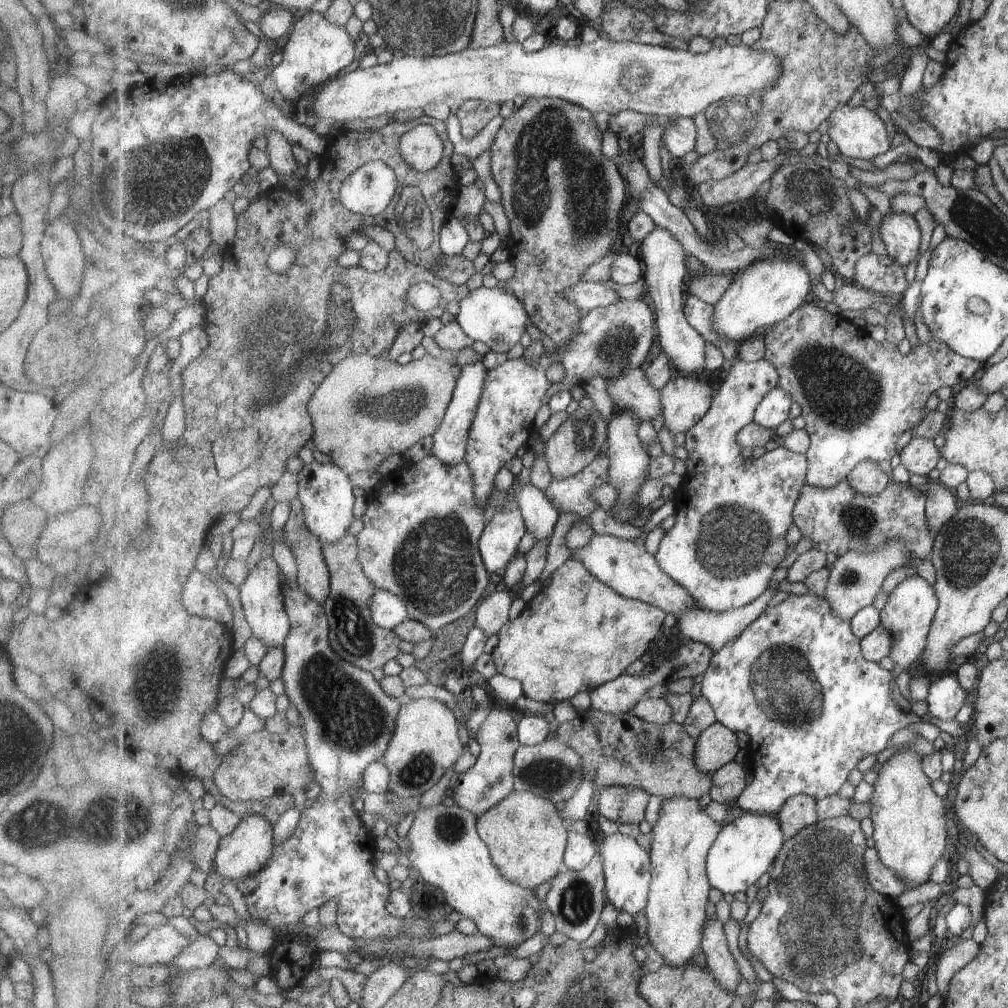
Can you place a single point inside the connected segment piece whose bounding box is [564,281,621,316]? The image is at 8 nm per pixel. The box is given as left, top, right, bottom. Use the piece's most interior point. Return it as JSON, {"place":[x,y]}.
{"place":[586,296]}

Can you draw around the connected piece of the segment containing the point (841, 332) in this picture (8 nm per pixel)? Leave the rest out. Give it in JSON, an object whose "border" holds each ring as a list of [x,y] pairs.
{"border":[[[806,303],[784,322],[768,328],[764,336],[764,359],[776,366],[780,373],[778,387],[792,394],[806,420],[805,429],[812,443],[806,453],[809,462],[806,485],[823,489],[834,488],[847,480],[861,462],[890,461],[897,455],[899,436],[911,431],[929,414],[925,412],[925,404],[935,390],[969,384],[979,370],[986,368],[986,364],[960,356],[933,338],[927,344],[912,348],[909,354],[901,354],[895,344],[888,340],[875,342],[865,329],[812,303]]]}

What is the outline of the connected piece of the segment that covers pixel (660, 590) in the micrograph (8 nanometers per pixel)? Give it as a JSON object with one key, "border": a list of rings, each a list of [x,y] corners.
{"border":[[[647,533],[636,540],[621,539],[610,535],[594,536],[587,545],[572,546],[572,558],[579,560],[599,580],[622,596],[654,605],[665,612],[680,616],[686,609],[699,609],[693,596],[683,586],[673,581],[659,565],[657,558],[645,548]]]}

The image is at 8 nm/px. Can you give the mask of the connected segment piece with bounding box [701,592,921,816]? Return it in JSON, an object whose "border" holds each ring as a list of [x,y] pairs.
{"border":[[[807,593],[801,596],[790,595],[784,602],[775,607],[770,607],[756,622],[753,622],[740,638],[731,642],[725,649],[714,654],[711,665],[701,682],[702,694],[705,696],[716,713],[719,723],[732,729],[734,732],[743,732],[749,736],[749,742],[753,743],[751,748],[755,750],[753,758],[753,781],[747,786],[747,789],[736,801],[738,807],[747,813],[756,813],[757,815],[777,816],[783,809],[783,806],[793,796],[805,794],[813,796],[817,801],[825,799],[839,793],[839,790],[849,780],[849,774],[859,766],[859,762],[867,756],[879,754],[887,749],[891,738],[902,728],[916,722],[921,718],[911,712],[903,712],[899,708],[895,698],[893,698],[893,683],[895,683],[896,674],[892,671],[881,668],[877,662],[867,661],[862,652],[862,640],[853,633],[852,625],[849,621],[839,619],[837,614],[833,613],[829,602],[824,597]]]}

